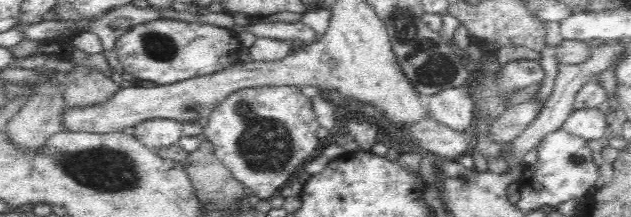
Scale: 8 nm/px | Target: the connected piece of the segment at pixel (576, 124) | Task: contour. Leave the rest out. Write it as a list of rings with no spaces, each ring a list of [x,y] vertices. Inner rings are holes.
[[[599,109],[575,110],[568,118],[568,121],[562,124],[562,129],[570,135],[581,137],[584,141],[596,141],[602,139],[605,135],[606,114]]]

